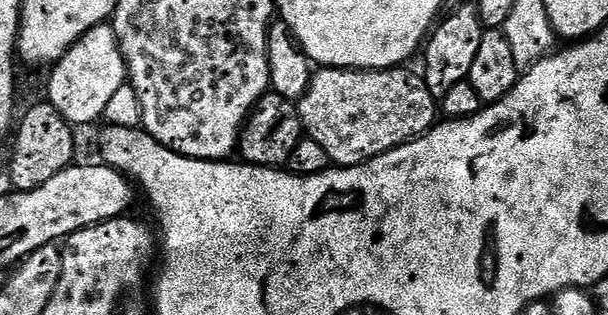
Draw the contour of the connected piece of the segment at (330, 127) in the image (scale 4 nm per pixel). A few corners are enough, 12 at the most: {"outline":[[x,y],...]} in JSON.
{"outline":[[322,67],[297,100],[339,167],[425,135],[425,78]]}

